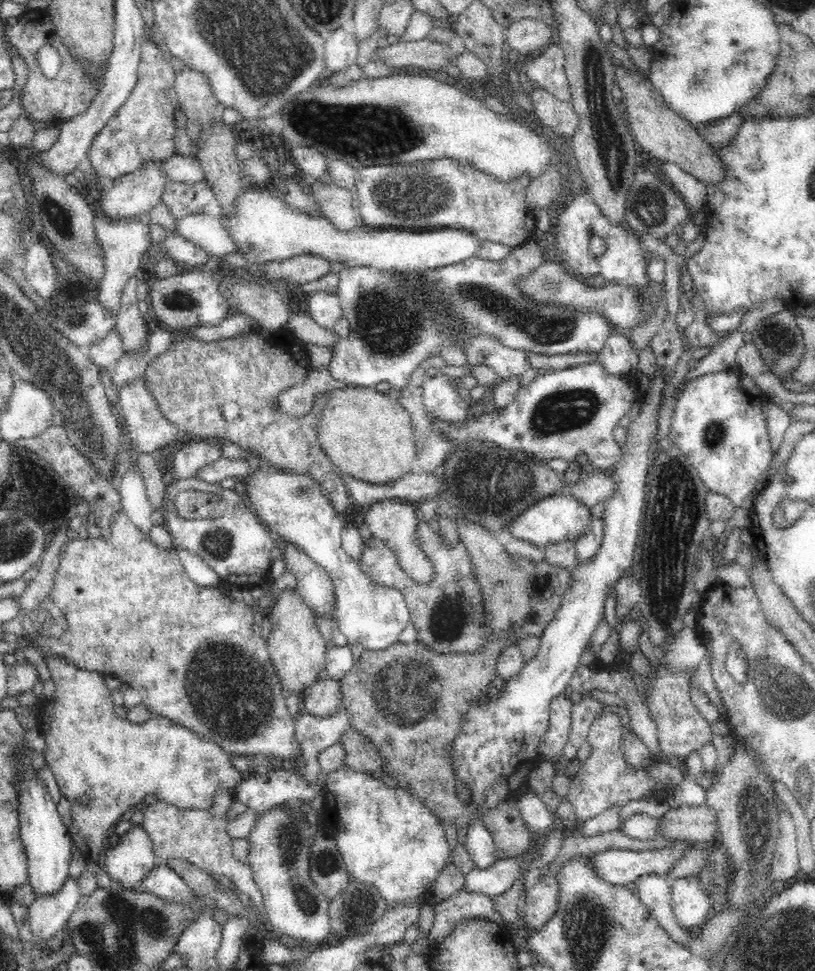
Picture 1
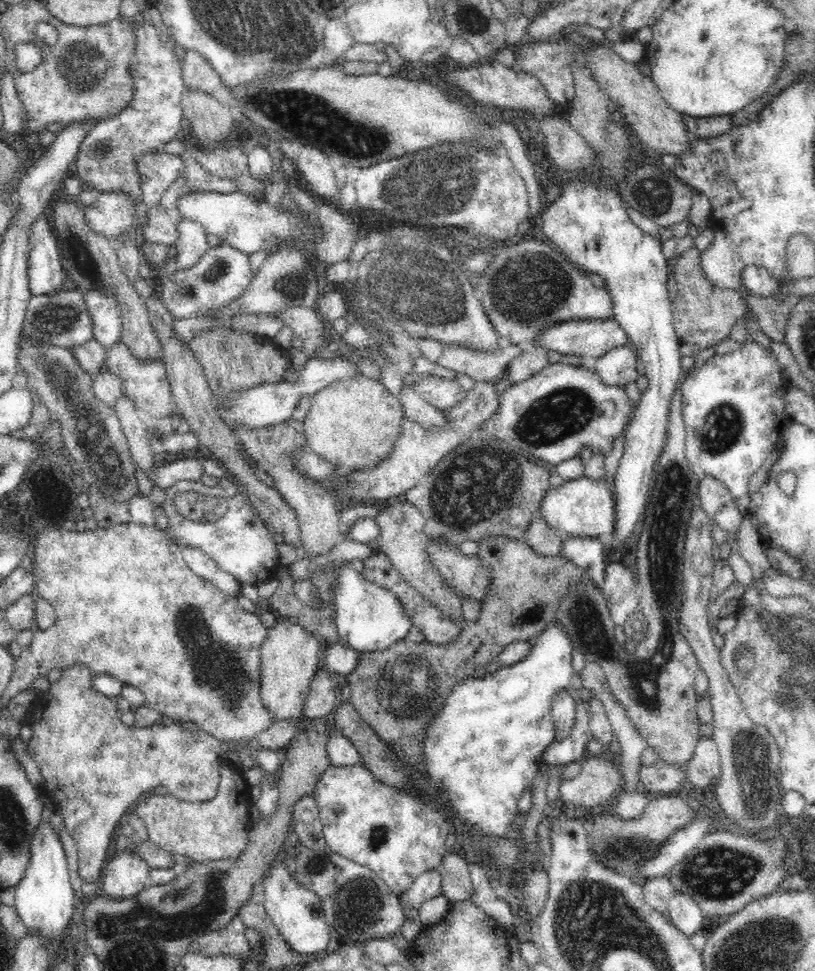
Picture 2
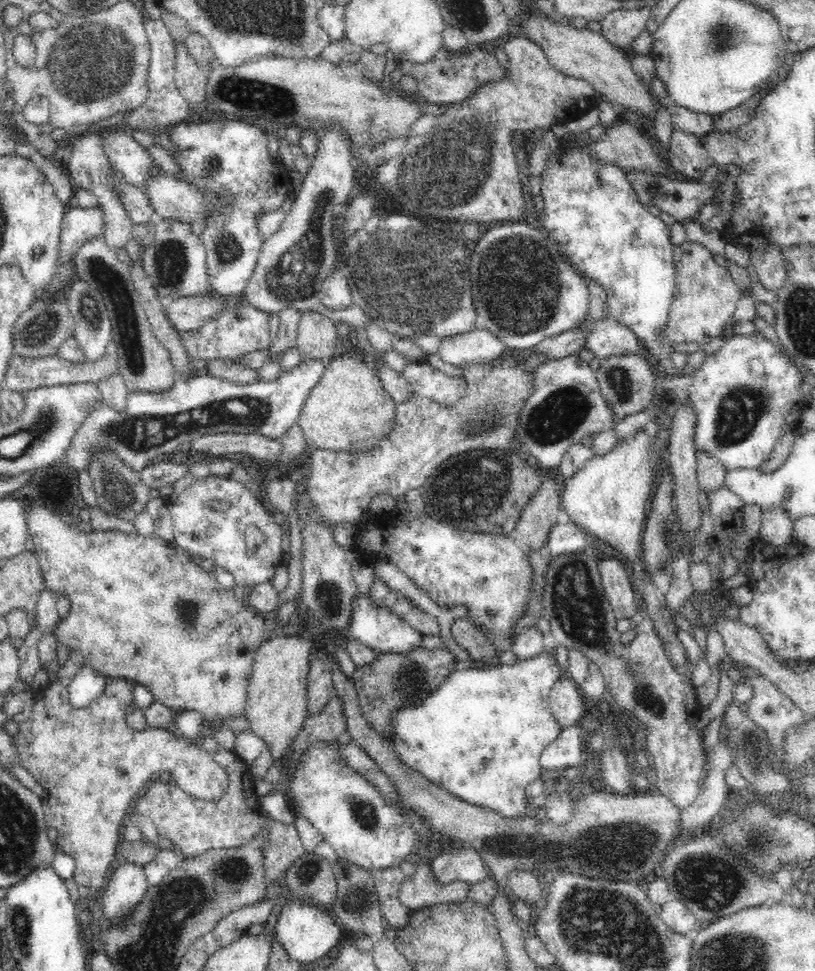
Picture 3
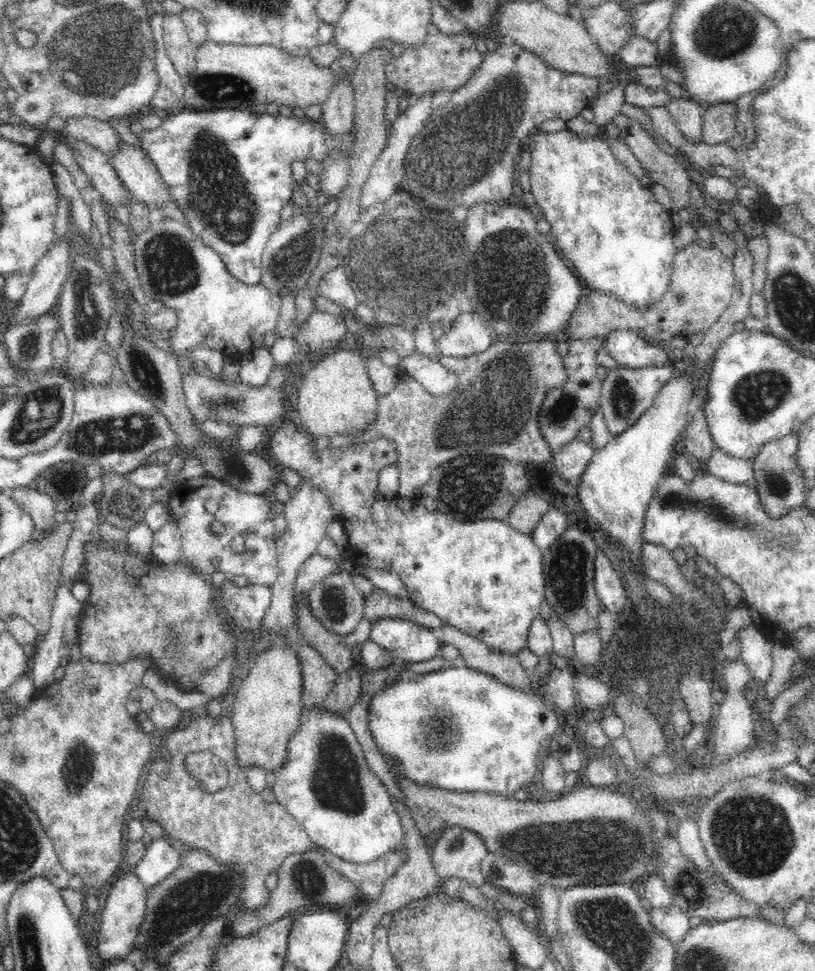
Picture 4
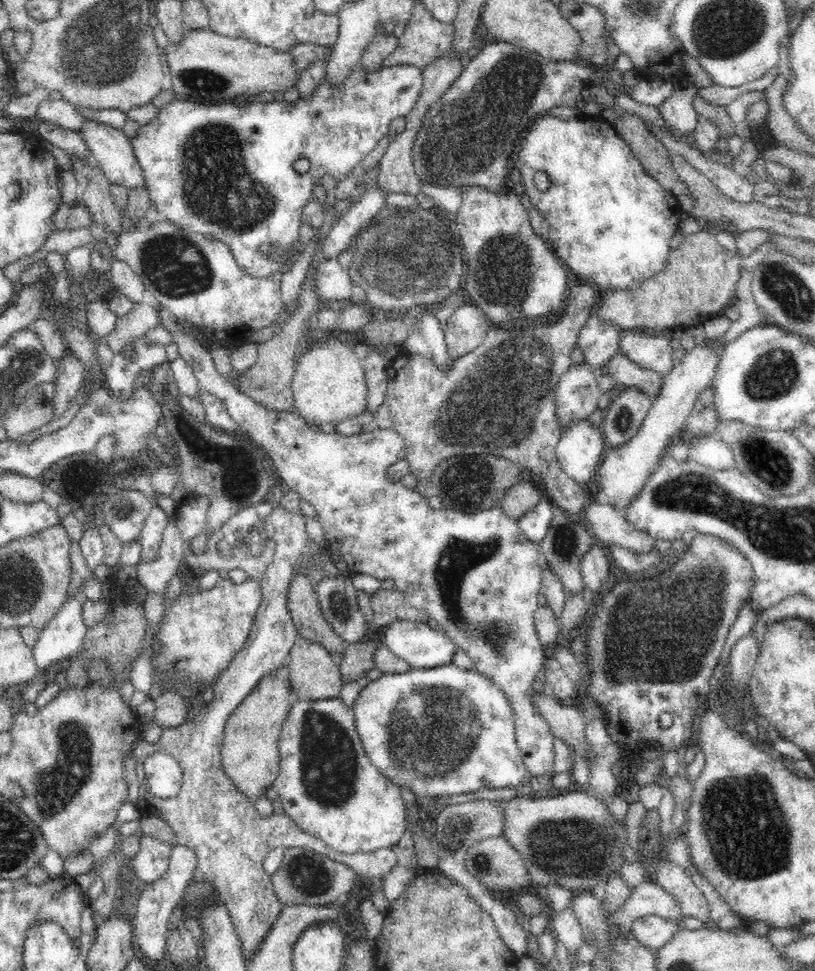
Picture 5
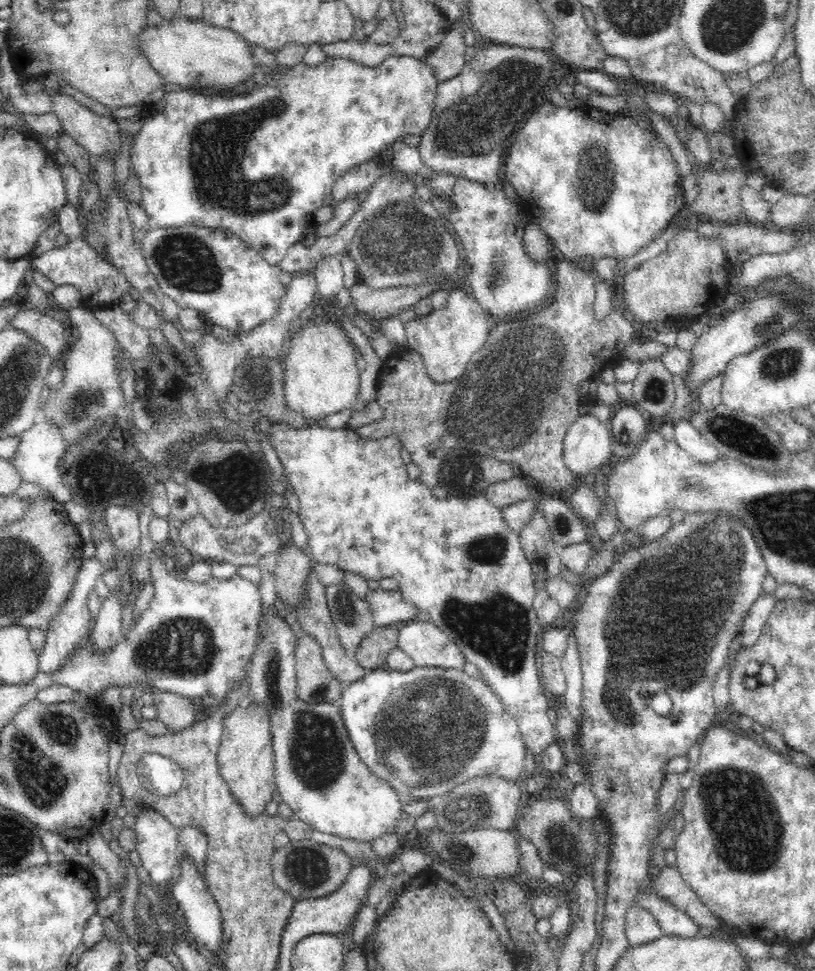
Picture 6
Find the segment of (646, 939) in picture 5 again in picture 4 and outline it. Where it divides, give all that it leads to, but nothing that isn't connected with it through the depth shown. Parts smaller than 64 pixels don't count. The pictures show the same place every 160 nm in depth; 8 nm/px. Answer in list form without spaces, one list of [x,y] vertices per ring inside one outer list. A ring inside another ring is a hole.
[[[674,904],[665,909],[653,908],[649,916],[654,927],[672,943],[680,943],[691,930],[689,917]]]

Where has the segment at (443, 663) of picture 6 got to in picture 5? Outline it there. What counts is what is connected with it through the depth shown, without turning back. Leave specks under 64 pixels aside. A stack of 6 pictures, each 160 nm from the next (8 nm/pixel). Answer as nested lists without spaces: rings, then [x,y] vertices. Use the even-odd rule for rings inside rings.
[[[395,620],[383,634],[385,645],[394,656],[407,662],[412,669],[436,668],[452,663],[457,649],[446,632],[436,632],[428,623]]]

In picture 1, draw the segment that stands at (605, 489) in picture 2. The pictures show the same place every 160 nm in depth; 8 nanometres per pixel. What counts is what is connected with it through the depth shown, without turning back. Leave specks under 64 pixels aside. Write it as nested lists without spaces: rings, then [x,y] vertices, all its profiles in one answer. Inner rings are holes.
[[[565,493],[564,495],[553,495],[541,499],[528,510],[524,510],[520,516],[510,519],[507,524],[507,531],[513,538],[522,539],[542,547],[546,544],[556,544],[556,542],[565,540],[574,541],[587,531],[592,522],[591,519],[590,507],[582,505],[580,501]]]

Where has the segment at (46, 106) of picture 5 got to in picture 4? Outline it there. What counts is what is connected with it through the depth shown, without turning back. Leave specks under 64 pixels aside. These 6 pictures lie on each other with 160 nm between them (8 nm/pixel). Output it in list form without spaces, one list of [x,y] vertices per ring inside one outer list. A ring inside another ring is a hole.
[[[70,116],[70,118],[64,118],[63,121],[65,124],[64,134],[90,144],[109,159],[112,158],[112,154],[116,154],[120,150],[122,138],[109,125],[108,121],[86,118],[85,116],[78,116],[78,118]]]

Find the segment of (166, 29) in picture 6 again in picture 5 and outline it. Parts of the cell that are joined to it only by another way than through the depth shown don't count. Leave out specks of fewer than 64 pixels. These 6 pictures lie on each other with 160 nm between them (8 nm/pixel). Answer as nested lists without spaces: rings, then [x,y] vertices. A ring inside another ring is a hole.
[[[210,30],[188,31],[184,40],[176,42],[176,44],[168,42],[163,52],[165,52],[164,70],[167,70],[167,81],[172,86],[172,90],[175,91],[175,94],[199,104],[222,103],[231,100],[232,96],[240,96],[240,94],[260,96],[262,92],[270,92],[280,98],[285,91],[297,87],[301,71],[294,65],[294,55],[290,55],[289,51],[261,47],[244,38],[224,37]]]

